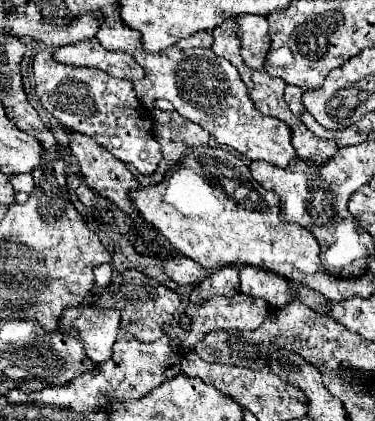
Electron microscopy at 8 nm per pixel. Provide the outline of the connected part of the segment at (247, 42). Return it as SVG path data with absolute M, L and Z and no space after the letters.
M237 16L235 34L241 40L241 58L253 70L263 70L265 54L271 48L269 24L265 16Z

